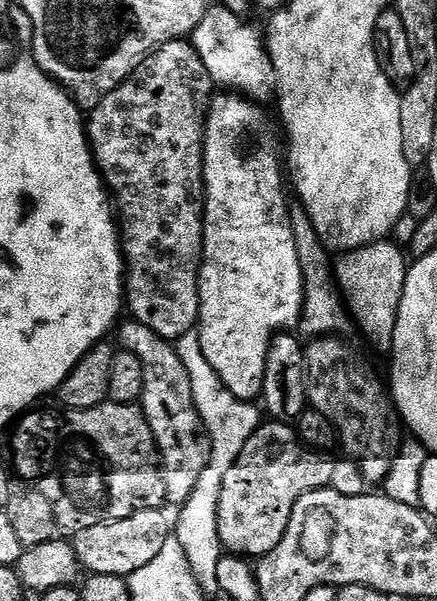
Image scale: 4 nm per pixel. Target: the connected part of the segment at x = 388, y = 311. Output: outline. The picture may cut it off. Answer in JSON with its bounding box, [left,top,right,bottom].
[335,240,407,350]

